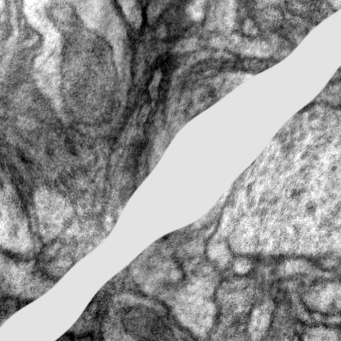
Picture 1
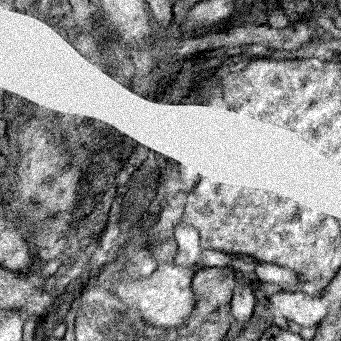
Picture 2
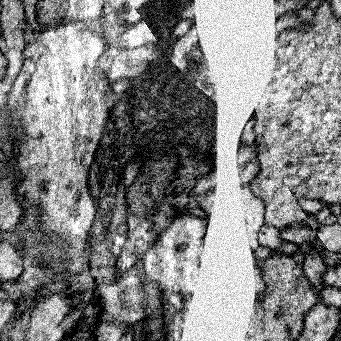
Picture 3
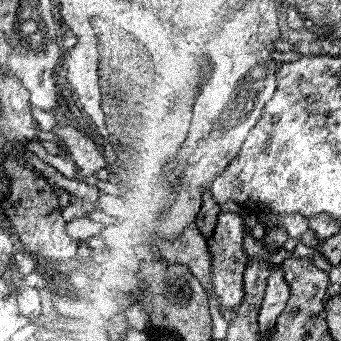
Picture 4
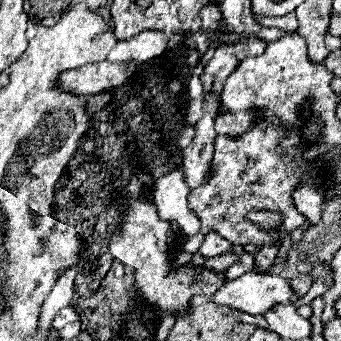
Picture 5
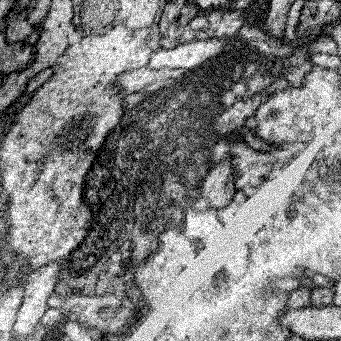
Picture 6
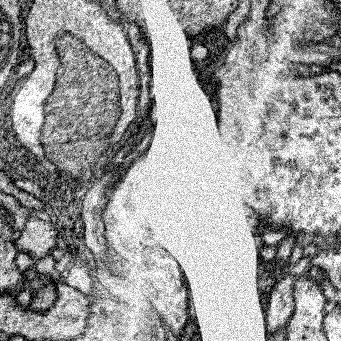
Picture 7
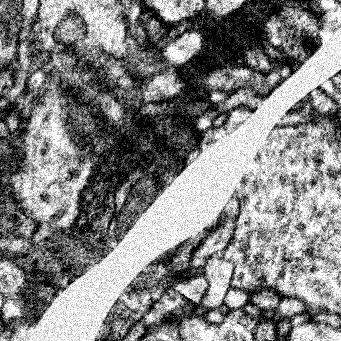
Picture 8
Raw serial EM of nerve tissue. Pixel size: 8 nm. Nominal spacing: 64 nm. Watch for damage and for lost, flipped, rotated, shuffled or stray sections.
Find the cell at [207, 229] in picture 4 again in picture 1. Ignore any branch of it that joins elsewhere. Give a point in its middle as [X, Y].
[192, 249]

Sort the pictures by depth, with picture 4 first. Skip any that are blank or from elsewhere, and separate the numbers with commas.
4, 7, 1, 2, 8, 3, 6, 5

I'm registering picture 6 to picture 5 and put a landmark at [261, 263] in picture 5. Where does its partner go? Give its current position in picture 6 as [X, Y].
[322, 294]

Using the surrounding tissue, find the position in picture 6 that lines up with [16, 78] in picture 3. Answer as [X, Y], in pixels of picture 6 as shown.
[40, 75]

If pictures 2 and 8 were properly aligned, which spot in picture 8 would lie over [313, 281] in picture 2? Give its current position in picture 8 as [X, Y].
[335, 311]

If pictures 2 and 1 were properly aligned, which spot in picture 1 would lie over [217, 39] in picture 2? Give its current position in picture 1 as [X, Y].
[189, 43]

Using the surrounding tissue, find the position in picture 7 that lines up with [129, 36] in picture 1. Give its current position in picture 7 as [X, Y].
[135, 66]

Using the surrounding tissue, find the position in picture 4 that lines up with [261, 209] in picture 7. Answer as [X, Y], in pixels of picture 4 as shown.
[248, 196]

